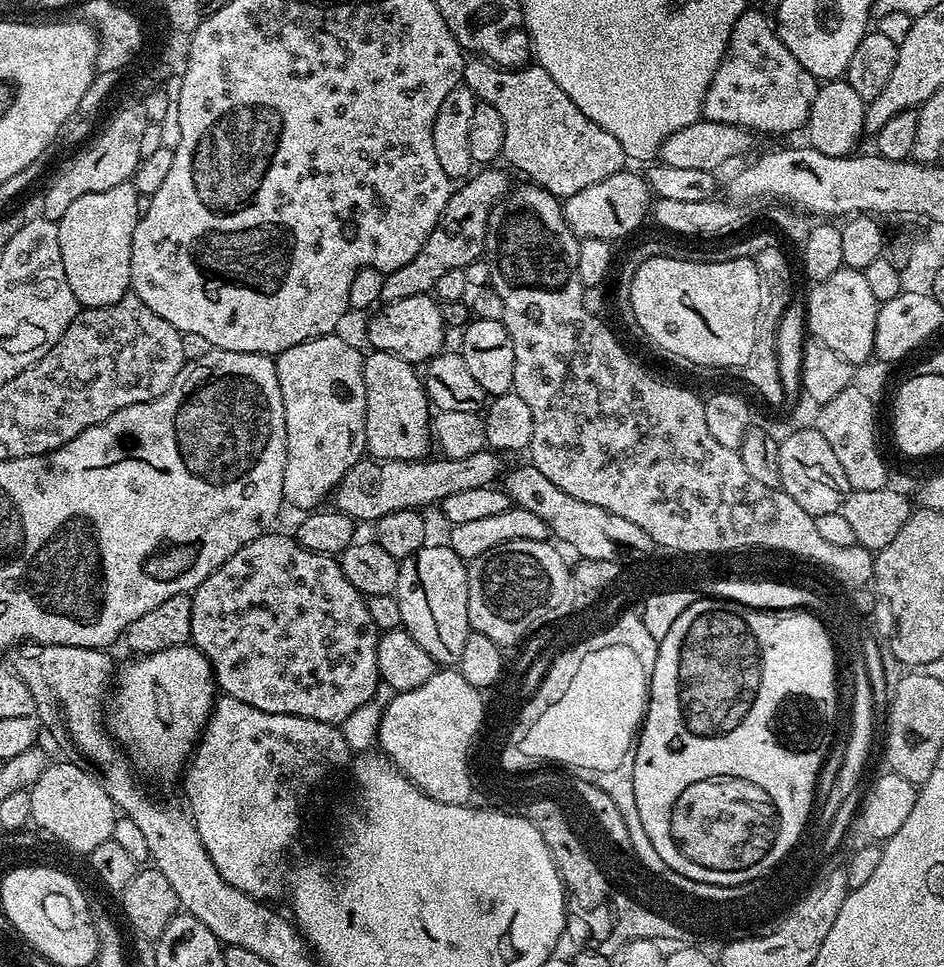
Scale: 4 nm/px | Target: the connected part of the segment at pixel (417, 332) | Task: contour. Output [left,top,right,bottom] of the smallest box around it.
[368,295,446,366]

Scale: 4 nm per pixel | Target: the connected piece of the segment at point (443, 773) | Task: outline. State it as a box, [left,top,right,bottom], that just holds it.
[378,670,480,804]

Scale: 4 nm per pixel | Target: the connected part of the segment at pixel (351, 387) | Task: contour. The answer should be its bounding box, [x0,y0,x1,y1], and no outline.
[275,334,366,510]

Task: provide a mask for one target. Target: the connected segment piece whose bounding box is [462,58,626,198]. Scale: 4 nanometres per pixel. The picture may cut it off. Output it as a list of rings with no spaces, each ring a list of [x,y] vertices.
[[[468,58],[464,62],[464,78],[463,87],[469,88],[476,95],[477,101],[481,104],[489,104],[494,106],[494,110],[498,110],[498,115],[502,118],[502,127],[506,129],[506,142],[504,143],[503,159],[509,160],[518,171],[524,175],[531,183],[538,188],[544,188],[552,196],[557,198],[567,198],[578,194],[578,190],[586,190],[586,186],[594,186],[594,182],[602,182],[606,178],[610,178],[615,172],[621,171],[625,167],[626,157],[622,146],[618,142],[618,138],[614,138],[614,134],[610,134],[606,130],[602,130],[602,126],[598,126],[598,122],[594,122],[590,118],[586,118],[586,114],[582,114],[582,110],[578,110],[578,106],[574,106],[574,102],[566,94],[566,90],[562,90],[562,86],[558,86],[558,82],[554,82],[554,78],[550,78],[550,74],[546,74],[546,70],[539,66],[525,66],[522,68],[498,68],[495,64],[483,58]]]

